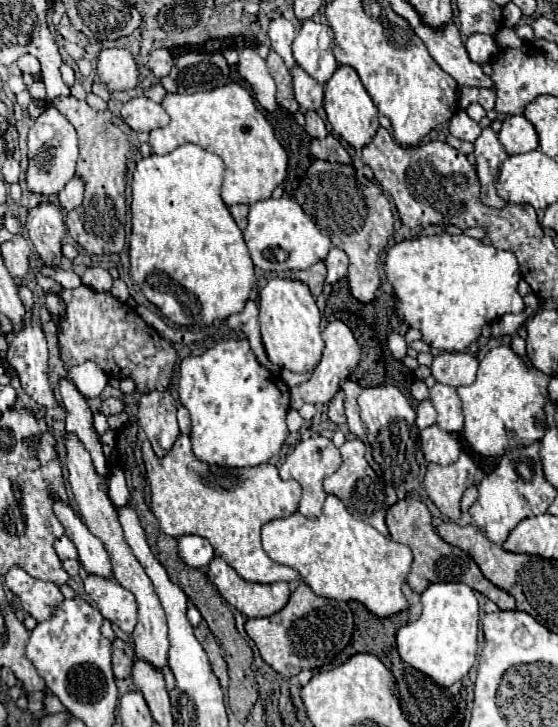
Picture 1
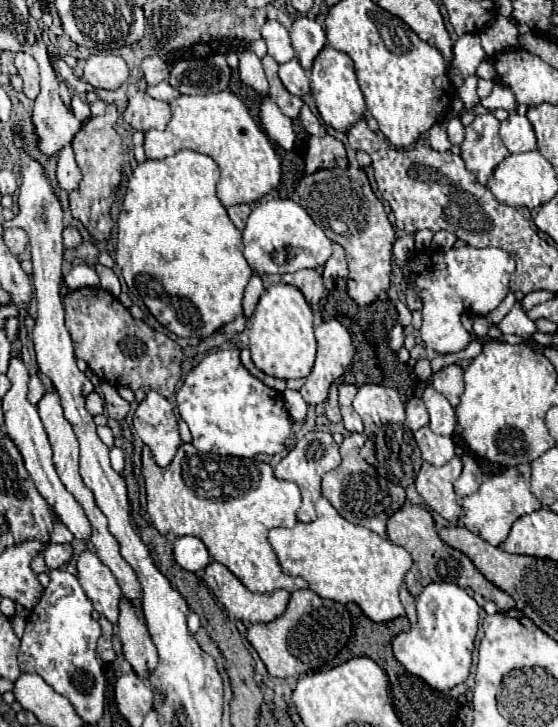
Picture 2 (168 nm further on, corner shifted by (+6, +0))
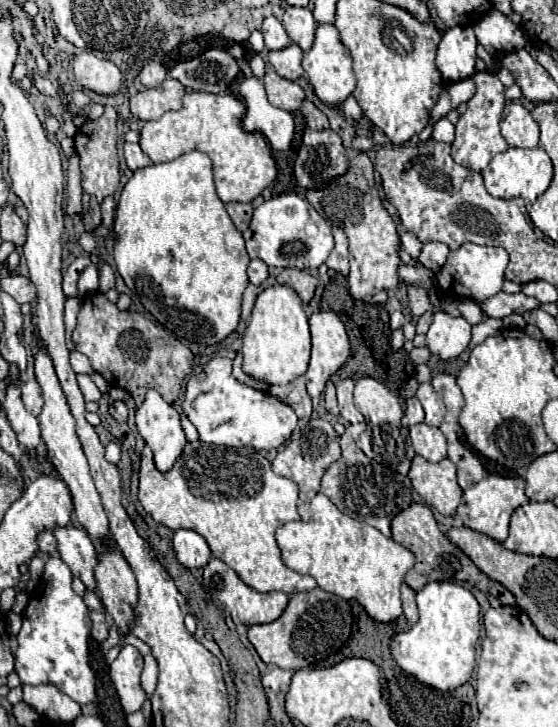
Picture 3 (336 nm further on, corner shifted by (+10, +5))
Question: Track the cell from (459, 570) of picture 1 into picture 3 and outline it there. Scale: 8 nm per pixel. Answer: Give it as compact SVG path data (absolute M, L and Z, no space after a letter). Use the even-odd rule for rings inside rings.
M411 503L405 511L401 511L393 523L391 523L391 531L393 531L393 541L407 547L409 551L415 553L415 567L407 573L405 583L413 589L413 591L421 591L421 587L425 583L431 581L463 581L469 583L473 587L477 587L483 593L495 595L503 605L515 605L515 597L511 591L507 591L501 583L489 579L485 573L481 573L475 563L457 547L453 545L439 529L431 509L427 505L419 505L419 503Z

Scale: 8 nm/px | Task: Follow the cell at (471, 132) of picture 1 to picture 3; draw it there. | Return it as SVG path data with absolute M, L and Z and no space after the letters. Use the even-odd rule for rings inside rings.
M441 117L435 125L433 125L433 135L435 141L443 141L443 143L453 143L455 139L455 127L451 121L447 121L445 117Z

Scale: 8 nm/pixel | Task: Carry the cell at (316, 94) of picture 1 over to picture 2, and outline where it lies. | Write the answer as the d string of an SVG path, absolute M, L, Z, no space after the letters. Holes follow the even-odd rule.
M297 58L281 64L281 68L279 68L279 78L281 78L283 86L285 86L293 96L303 98L305 94L311 92L309 74L301 68L301 64L299 64Z

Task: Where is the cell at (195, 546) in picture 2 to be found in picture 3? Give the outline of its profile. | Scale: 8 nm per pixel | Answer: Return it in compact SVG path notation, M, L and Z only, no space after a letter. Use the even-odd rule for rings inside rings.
M179 529L173 535L173 549L177 553L177 559L187 569L201 569L211 559L211 549L207 541L189 529Z

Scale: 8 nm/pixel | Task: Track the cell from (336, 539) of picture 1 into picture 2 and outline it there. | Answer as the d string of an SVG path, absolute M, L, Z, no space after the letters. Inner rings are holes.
M321 496L317 500L315 512L317 512L317 520L313 520L309 524L297 522L293 528L273 528L273 530L269 530L269 544L277 554L281 570L289 576L305 578L309 588L313 592L317 592L317 596L321 596L321 598L337 600L341 604L355 602L365 612L365 616L371 618L373 622L387 622L387 620L403 616L405 610L399 602L399 588L403 584L403 578L405 578L407 570L413 566L413 560L411 560L409 552L405 548L395 546L393 542L377 536L375 532L371 532L363 526L347 522L331 506L331 502L325 496Z

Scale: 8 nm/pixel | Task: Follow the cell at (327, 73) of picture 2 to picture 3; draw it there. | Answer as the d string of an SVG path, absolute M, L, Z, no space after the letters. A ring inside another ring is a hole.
M331 23L317 25L315 43L303 55L303 69L307 71L309 83L313 85L317 97L323 103L327 103L329 107L341 105L353 93L353 89L355 89L355 75L353 75L353 67L351 67L351 55L347 51L347 47L341 43L337 27L331 25Z

